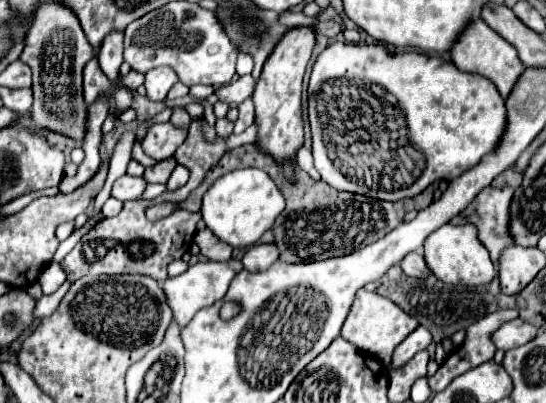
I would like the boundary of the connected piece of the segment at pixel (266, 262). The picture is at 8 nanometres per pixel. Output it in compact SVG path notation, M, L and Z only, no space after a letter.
M259 243L253 245L245 257L243 257L243 265L247 271L265 271L269 269L275 261L279 259L279 251L275 247L275 243Z

